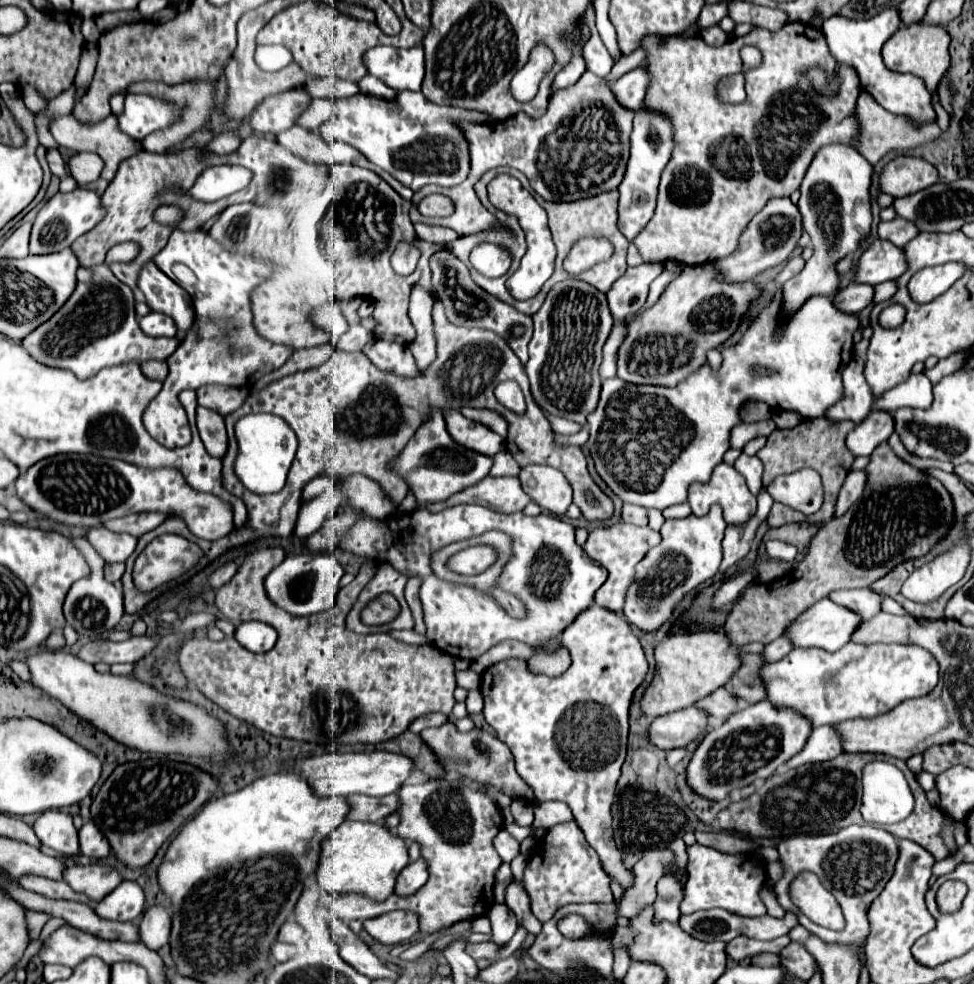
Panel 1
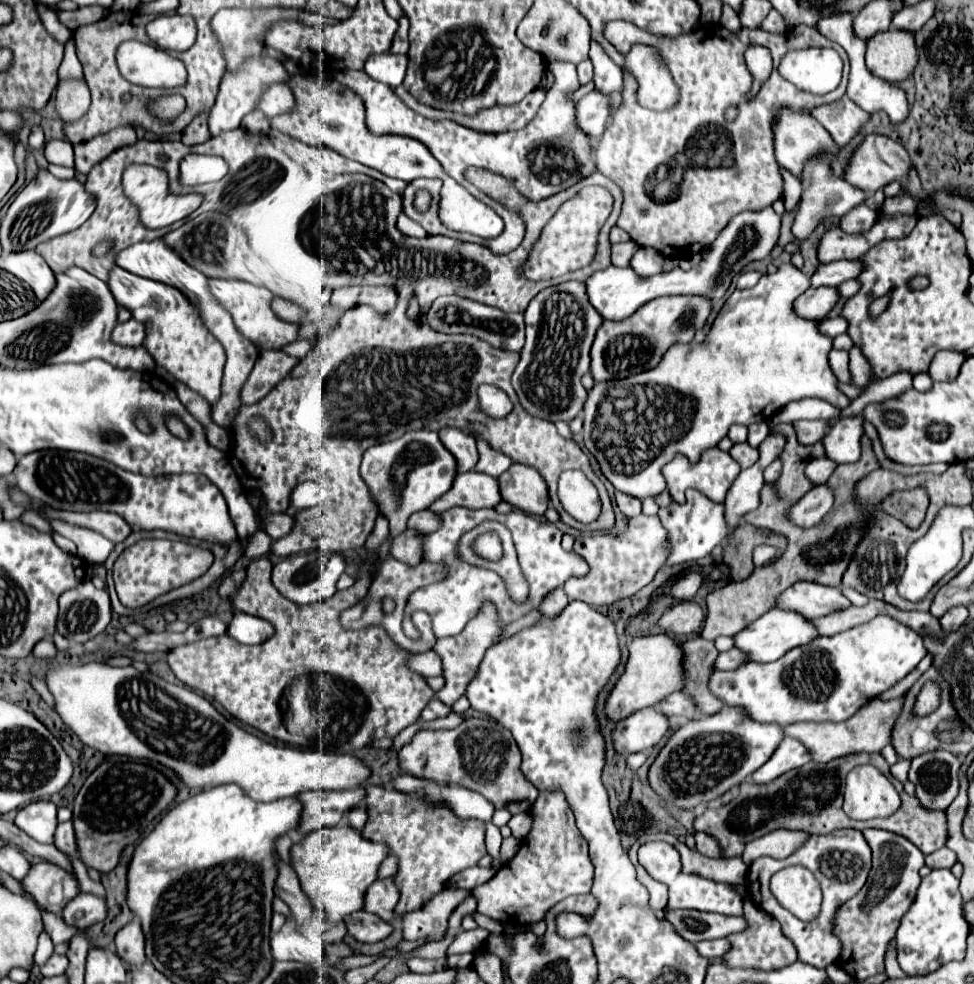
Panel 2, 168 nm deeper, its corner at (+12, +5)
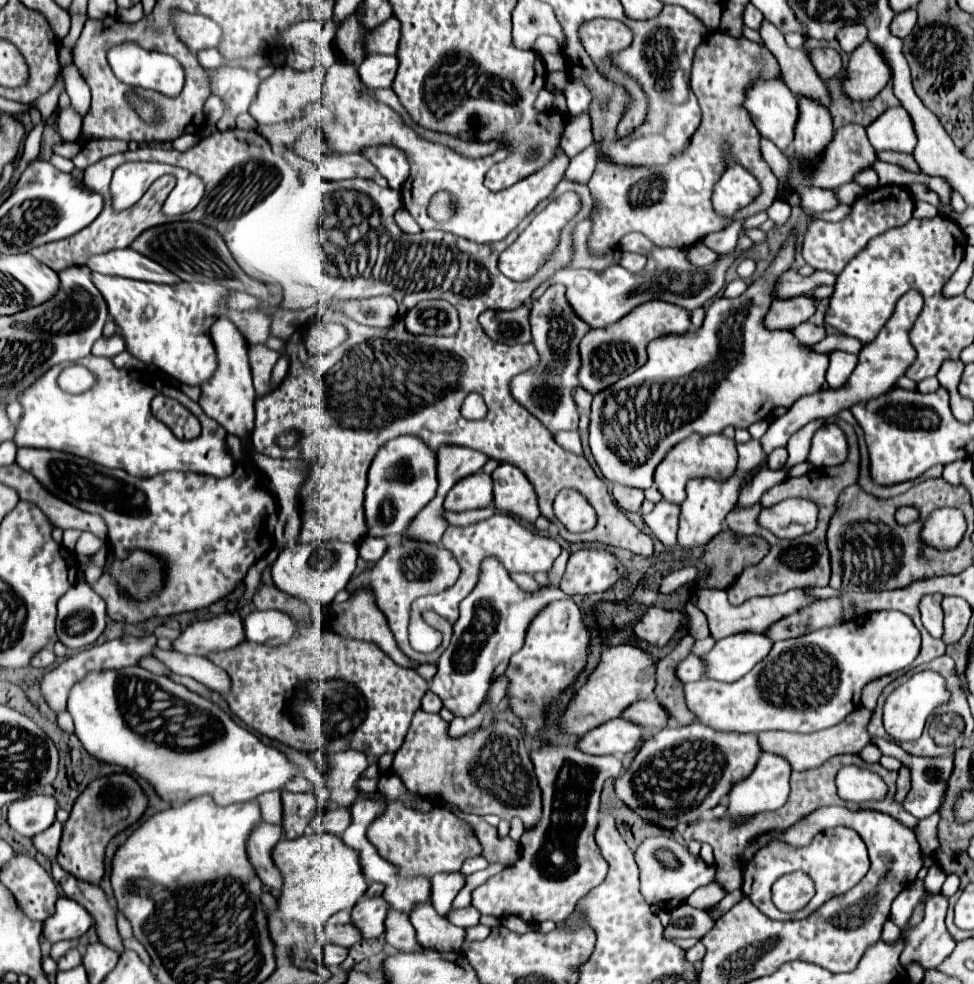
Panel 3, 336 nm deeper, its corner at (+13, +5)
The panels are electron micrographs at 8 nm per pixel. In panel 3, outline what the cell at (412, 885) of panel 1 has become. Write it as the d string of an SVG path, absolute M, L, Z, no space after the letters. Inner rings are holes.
M362 897L356 907L352 907L352 925L360 931L362 939L376 939L384 933L384 915L388 903L382 897L368 899Z

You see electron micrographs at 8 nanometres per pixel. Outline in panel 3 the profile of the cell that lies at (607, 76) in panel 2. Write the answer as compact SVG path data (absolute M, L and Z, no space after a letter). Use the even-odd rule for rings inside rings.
M590 145L580 155L570 159L570 165L564 173L564 179L586 185L594 173L594 167L596 167L596 145Z

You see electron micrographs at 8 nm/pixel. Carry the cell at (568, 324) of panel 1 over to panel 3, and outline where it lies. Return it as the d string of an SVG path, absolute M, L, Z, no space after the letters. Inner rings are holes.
M552 285L540 299L532 301L530 311L530 323L532 323L532 343L540 351L540 365L524 375L518 375L512 381L512 395L518 403L522 403L540 423L550 431L562 431L562 429L578 429L578 407L572 399L576 383L576 371L580 369L580 357L578 357L578 345L584 333L590 331L590 327L584 327L576 315L572 315L572 307L568 307L564 299L564 285Z

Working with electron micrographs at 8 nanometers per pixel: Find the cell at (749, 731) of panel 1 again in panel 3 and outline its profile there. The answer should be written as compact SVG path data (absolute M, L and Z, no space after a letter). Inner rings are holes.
M702 723L662 729L660 733L642 743L624 775L618 775L614 779L614 793L628 809L636 811L648 823L658 825L660 829L678 829L680 825L696 823L704 811L716 807L728 795L732 785L750 775L760 753L762 751L756 743L756 735L720 733L712 731L710 727L704 727Z

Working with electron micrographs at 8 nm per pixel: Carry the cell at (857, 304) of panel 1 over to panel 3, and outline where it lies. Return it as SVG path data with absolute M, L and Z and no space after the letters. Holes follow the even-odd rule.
M794 297L794 299L776 299L772 301L766 317L764 327L770 331L774 329L794 329L796 325L810 319L816 311L816 301L808 297Z

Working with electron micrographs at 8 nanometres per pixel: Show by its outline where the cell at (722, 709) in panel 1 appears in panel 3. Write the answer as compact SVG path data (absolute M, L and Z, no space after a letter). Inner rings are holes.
M656 699L636 701L636 703L628 705L620 717L628 719L640 727L664 729L668 725L668 713L656 703Z

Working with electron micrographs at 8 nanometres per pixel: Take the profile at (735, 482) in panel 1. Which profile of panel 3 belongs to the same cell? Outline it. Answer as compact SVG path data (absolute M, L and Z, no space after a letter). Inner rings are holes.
M690 435L688 439L680 441L668 455L660 461L660 465L654 471L654 485L664 495L666 501L682 503L686 499L686 481L694 477L712 477L712 479L728 479L732 471L736 471L736 445L732 439L726 439L724 435Z

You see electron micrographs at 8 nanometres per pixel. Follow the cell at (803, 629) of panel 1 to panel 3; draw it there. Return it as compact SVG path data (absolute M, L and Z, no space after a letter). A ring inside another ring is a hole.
M736 633L724 637L702 655L704 679L732 683L764 659L770 649L772 641L762 633Z

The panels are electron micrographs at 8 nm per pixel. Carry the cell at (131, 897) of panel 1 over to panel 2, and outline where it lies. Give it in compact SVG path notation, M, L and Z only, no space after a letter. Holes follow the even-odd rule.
M81 893L73 903L65 905L65 923L73 923L75 927L91 927L99 921L103 921L109 913L107 899L93 895L93 893Z

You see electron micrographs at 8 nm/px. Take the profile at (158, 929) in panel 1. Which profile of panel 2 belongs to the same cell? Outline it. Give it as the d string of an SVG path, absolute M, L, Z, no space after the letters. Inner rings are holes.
M133 919L123 929L117 931L115 947L117 947L117 955L127 965L137 965L141 963L141 959L145 959L145 935L139 919Z

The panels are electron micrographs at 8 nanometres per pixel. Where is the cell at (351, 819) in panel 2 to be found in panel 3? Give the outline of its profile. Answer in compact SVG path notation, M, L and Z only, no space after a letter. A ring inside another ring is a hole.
M344 807L344 811L324 811L322 815L318 815L308 829L312 833L332 833L332 835L340 835L340 831L344 831L350 823L350 809Z

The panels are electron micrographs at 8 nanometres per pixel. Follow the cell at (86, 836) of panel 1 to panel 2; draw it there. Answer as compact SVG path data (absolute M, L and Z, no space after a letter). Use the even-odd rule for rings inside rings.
M59 823L57 831L55 831L55 845L59 851L63 851L65 855L77 855L77 839L75 839L75 829L73 823Z

